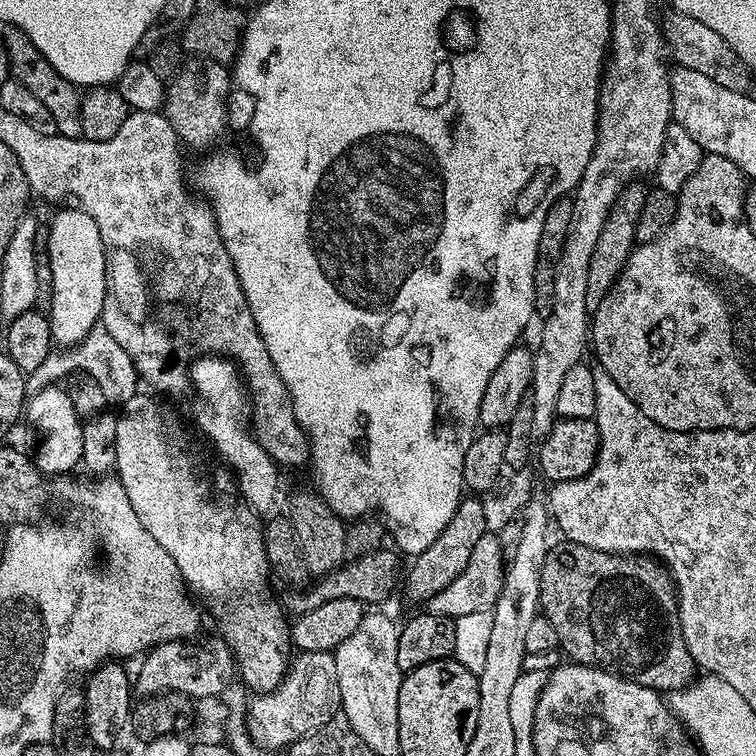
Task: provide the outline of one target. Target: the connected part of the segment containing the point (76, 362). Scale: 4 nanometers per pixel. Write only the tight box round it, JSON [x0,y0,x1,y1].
[25,322,140,406]

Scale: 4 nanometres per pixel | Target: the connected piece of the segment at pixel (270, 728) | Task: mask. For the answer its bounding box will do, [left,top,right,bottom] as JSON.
[246,652,341,749]

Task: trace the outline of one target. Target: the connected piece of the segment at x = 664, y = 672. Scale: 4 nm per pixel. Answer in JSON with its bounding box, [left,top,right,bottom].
[540,542,698,694]

